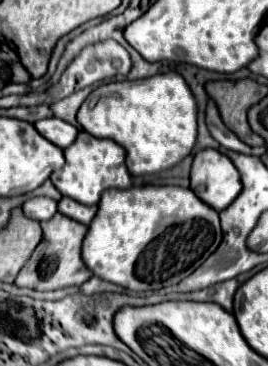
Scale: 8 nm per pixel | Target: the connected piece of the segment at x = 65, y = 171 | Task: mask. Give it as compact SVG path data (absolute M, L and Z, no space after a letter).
M79 131L77 141L73 141L67 149L63 149L63 153L65 153L65 165L51 173L51 181L61 191L61 195L67 195L83 205L97 205L105 189L131 187L131 175L125 167L125 149L115 141L97 139L87 131Z

